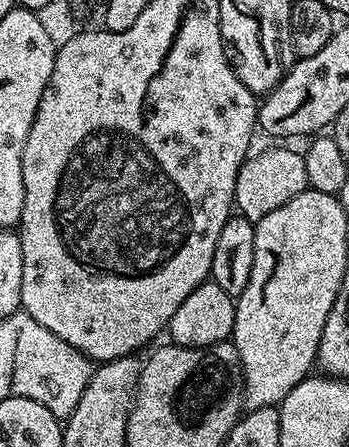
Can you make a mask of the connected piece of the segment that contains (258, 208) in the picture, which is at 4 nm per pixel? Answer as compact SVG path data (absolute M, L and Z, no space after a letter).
M274 145L257 154L247 156L237 174L236 189L234 190L235 208L239 214L250 222L258 222L272 213L273 209L286 204L294 196L309 188L307 181L307 165L305 156L284 145Z

